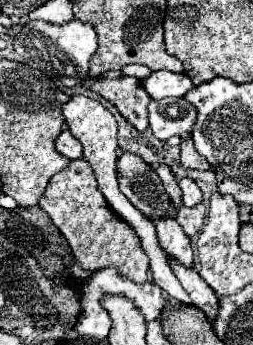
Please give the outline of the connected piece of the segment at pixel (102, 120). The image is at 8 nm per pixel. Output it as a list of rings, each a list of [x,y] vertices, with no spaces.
[[[73,95],[65,107],[63,107],[63,117],[65,117],[65,123],[69,127],[69,131],[81,141],[83,145],[83,159],[93,167],[95,175],[97,175],[97,183],[99,183],[99,189],[101,193],[105,195],[107,203],[111,205],[111,209],[121,217],[125,219],[133,229],[135,233],[139,235],[141,239],[141,245],[147,253],[147,257],[151,259],[151,275],[153,275],[153,281],[171,297],[171,301],[179,301],[179,303],[191,303],[189,295],[185,295],[185,289],[181,287],[179,279],[175,277],[175,273],[171,271],[169,267],[169,259],[167,259],[167,253],[161,249],[159,241],[157,241],[157,231],[155,231],[155,225],[139,211],[133,207],[133,203],[121,193],[119,189],[119,175],[117,175],[117,157],[119,157],[119,143],[117,143],[117,121],[113,119],[113,115],[95,99],[91,97],[85,97],[85,95]]]

